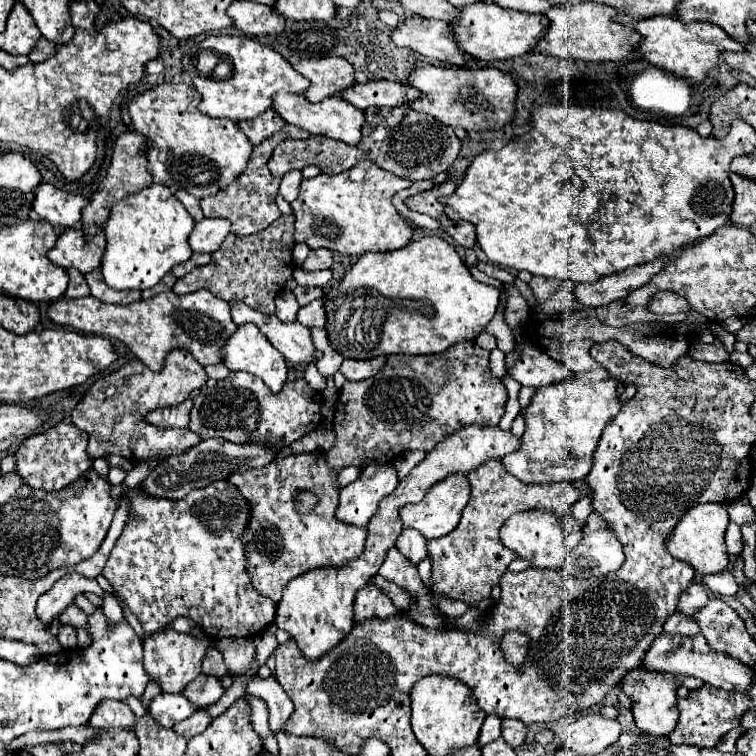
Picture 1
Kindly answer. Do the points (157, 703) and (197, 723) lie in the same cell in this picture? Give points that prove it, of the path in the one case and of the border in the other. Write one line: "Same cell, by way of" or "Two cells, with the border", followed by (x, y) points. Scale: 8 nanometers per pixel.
Two cells, with the border (173, 729), (174, 724), (177, 724), (178, 722), (181, 722), (182, 720), (189, 718), (193, 713), (196, 712), (196, 709)

